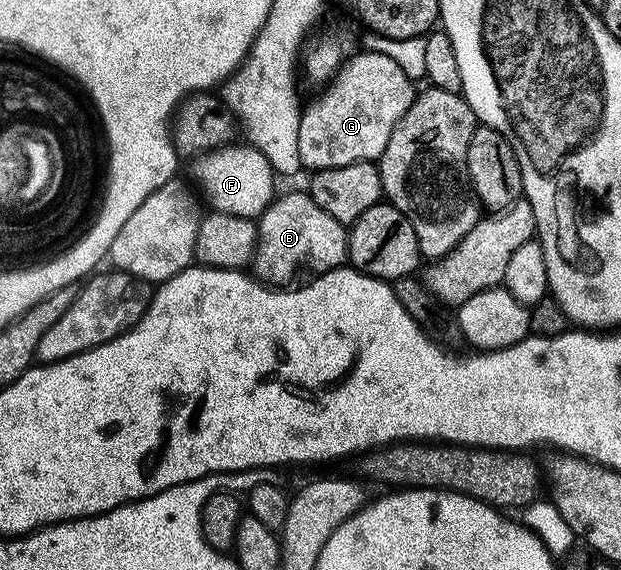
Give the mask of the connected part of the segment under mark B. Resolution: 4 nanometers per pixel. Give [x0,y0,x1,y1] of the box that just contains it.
[253,193,348,288]

